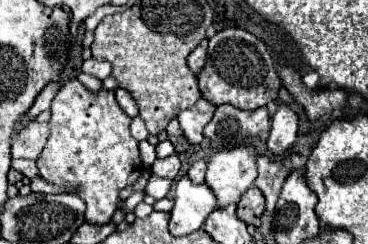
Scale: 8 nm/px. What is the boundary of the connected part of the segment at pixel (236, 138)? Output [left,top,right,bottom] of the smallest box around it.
[204,104,270,150]

